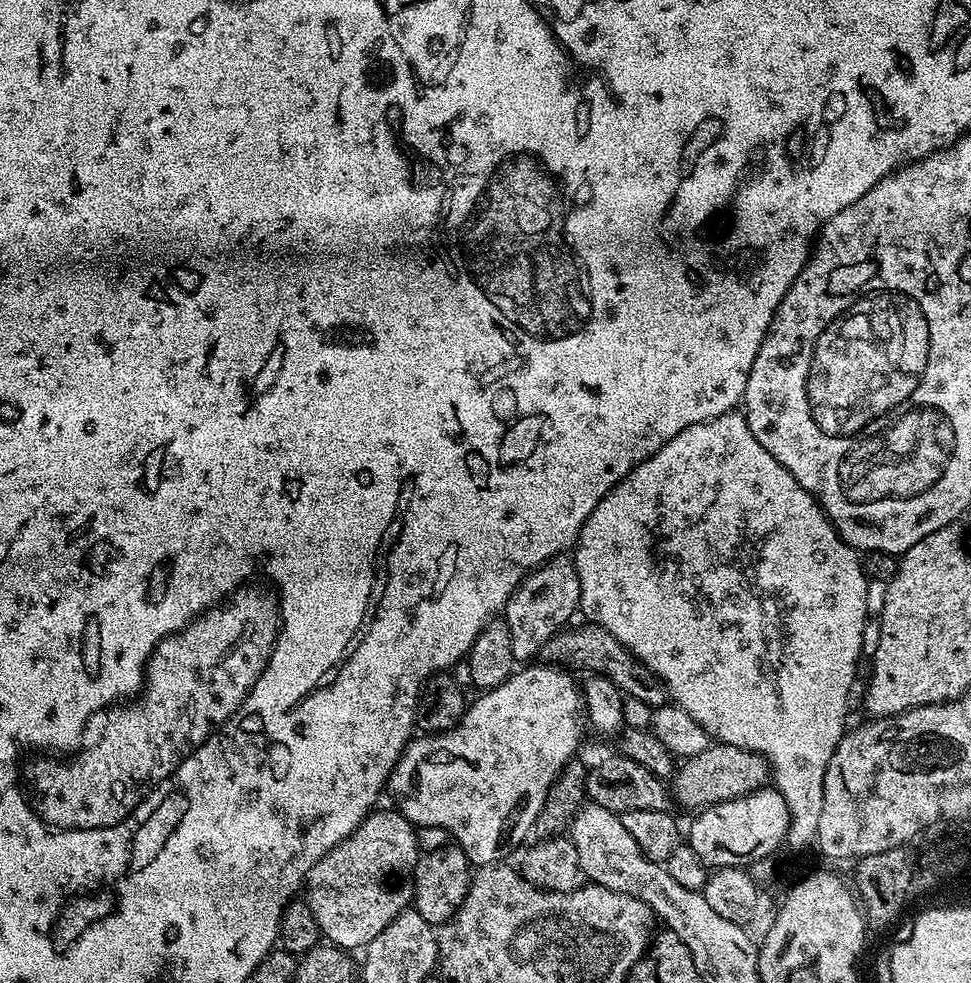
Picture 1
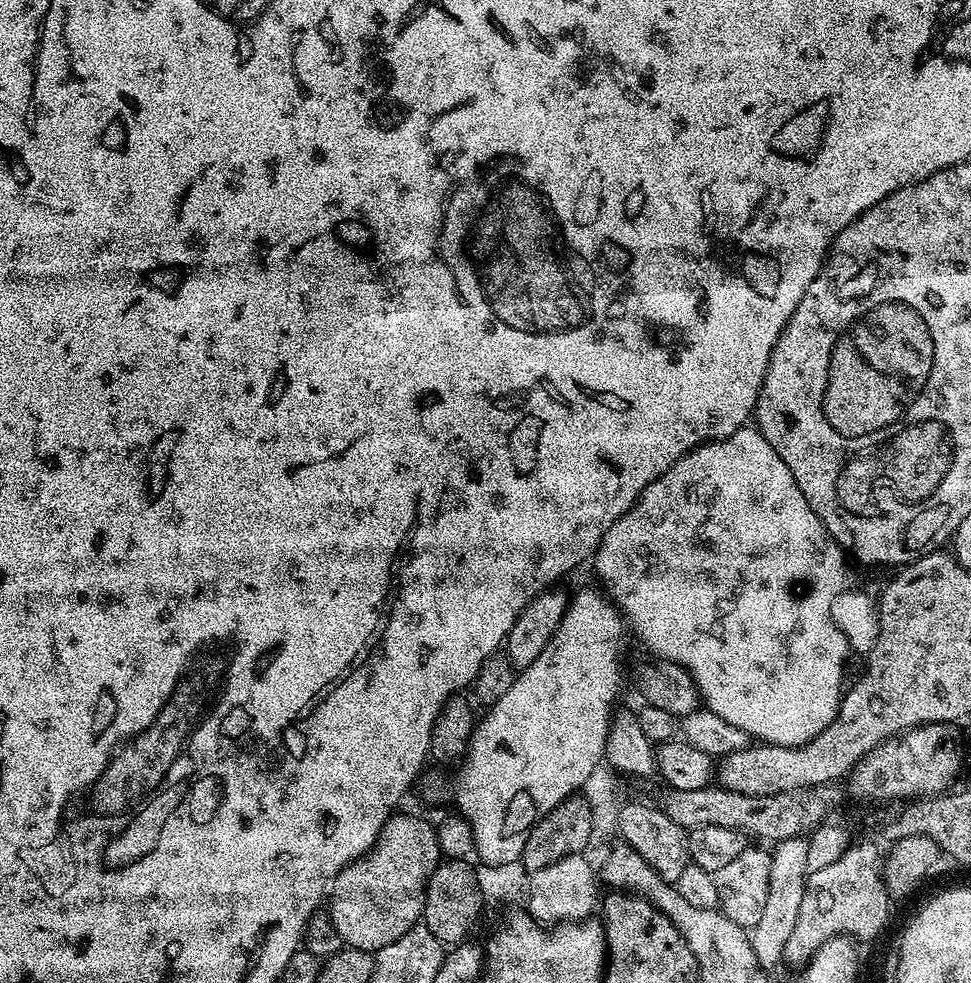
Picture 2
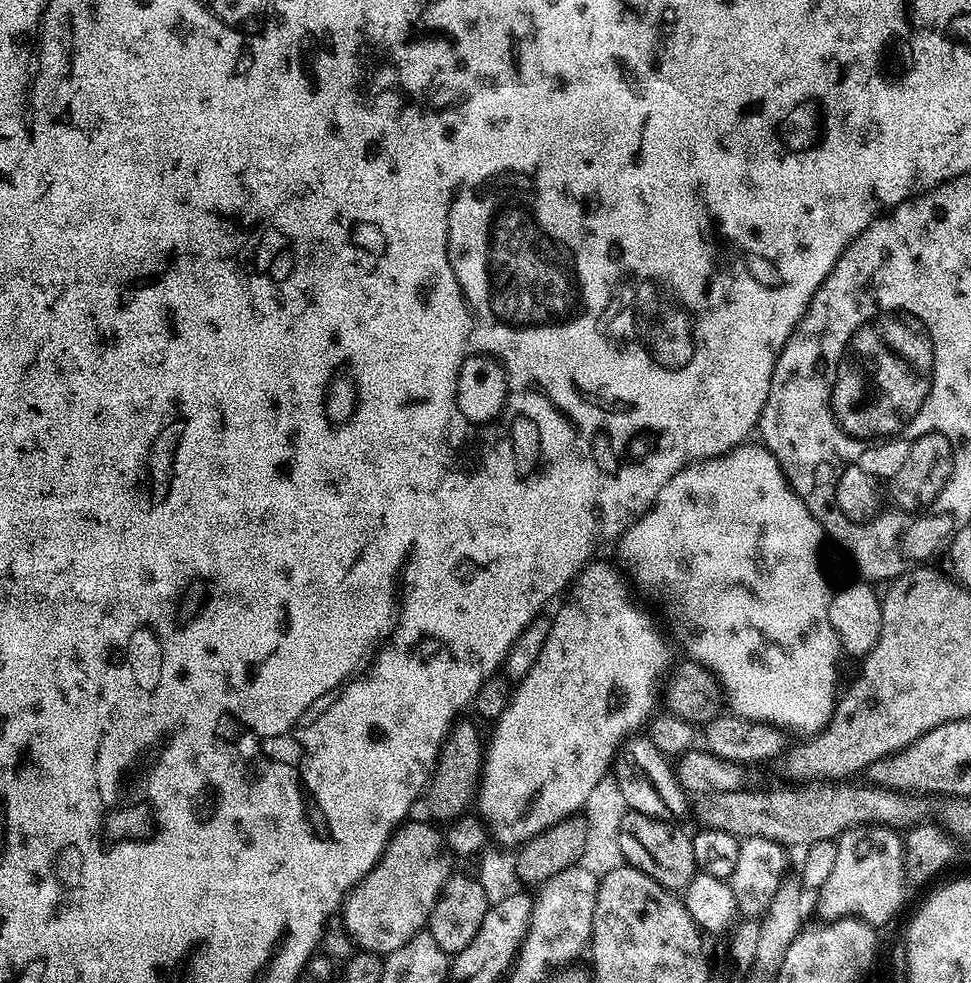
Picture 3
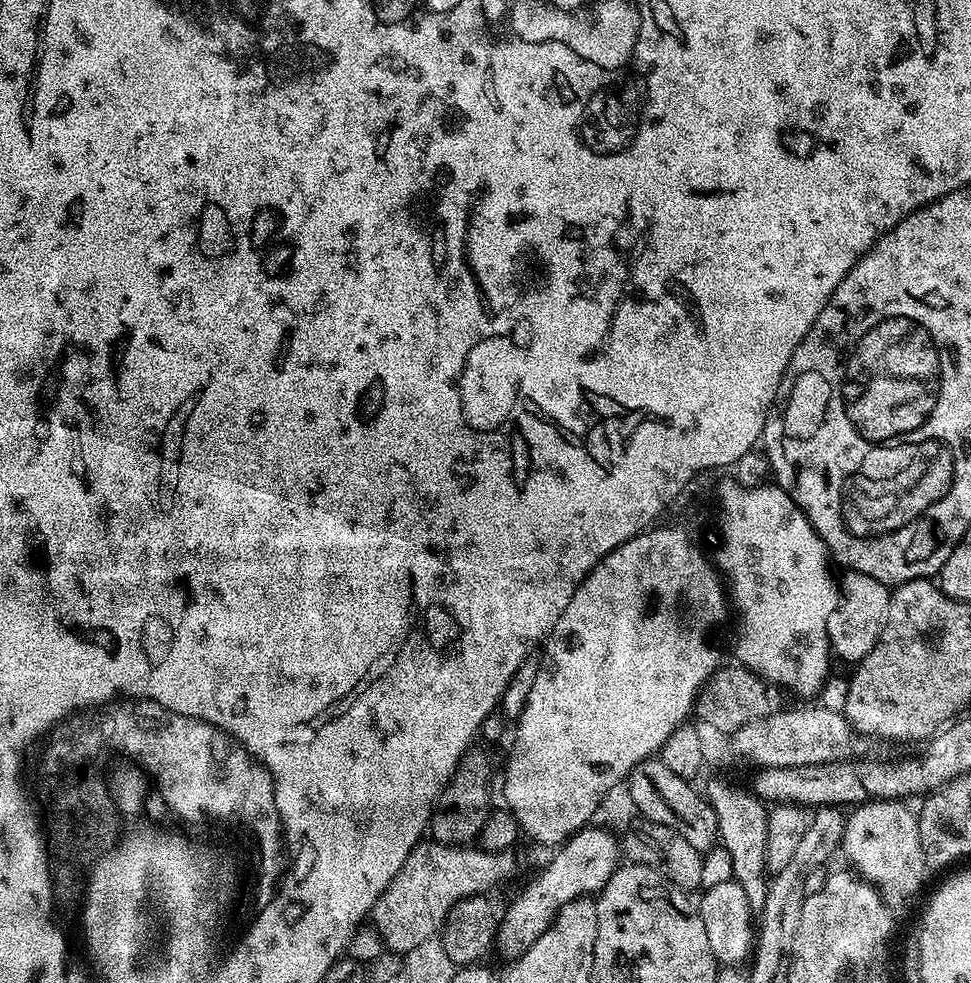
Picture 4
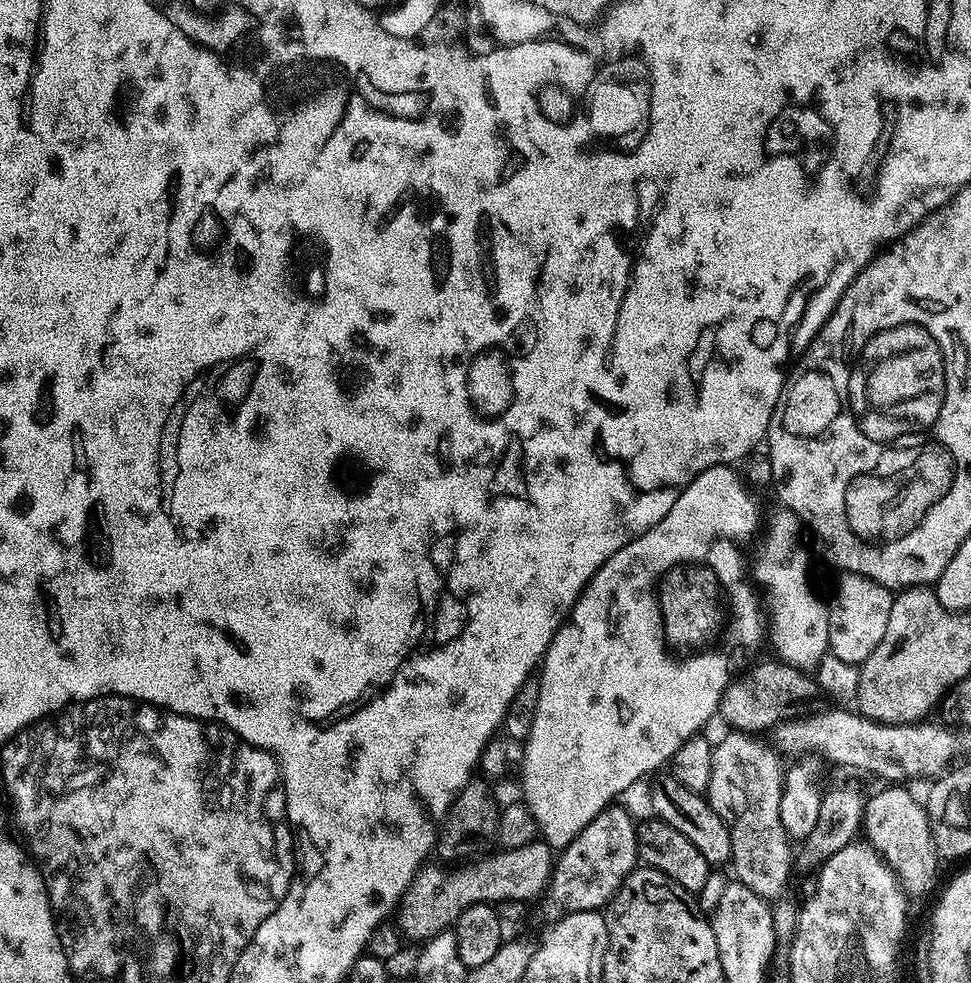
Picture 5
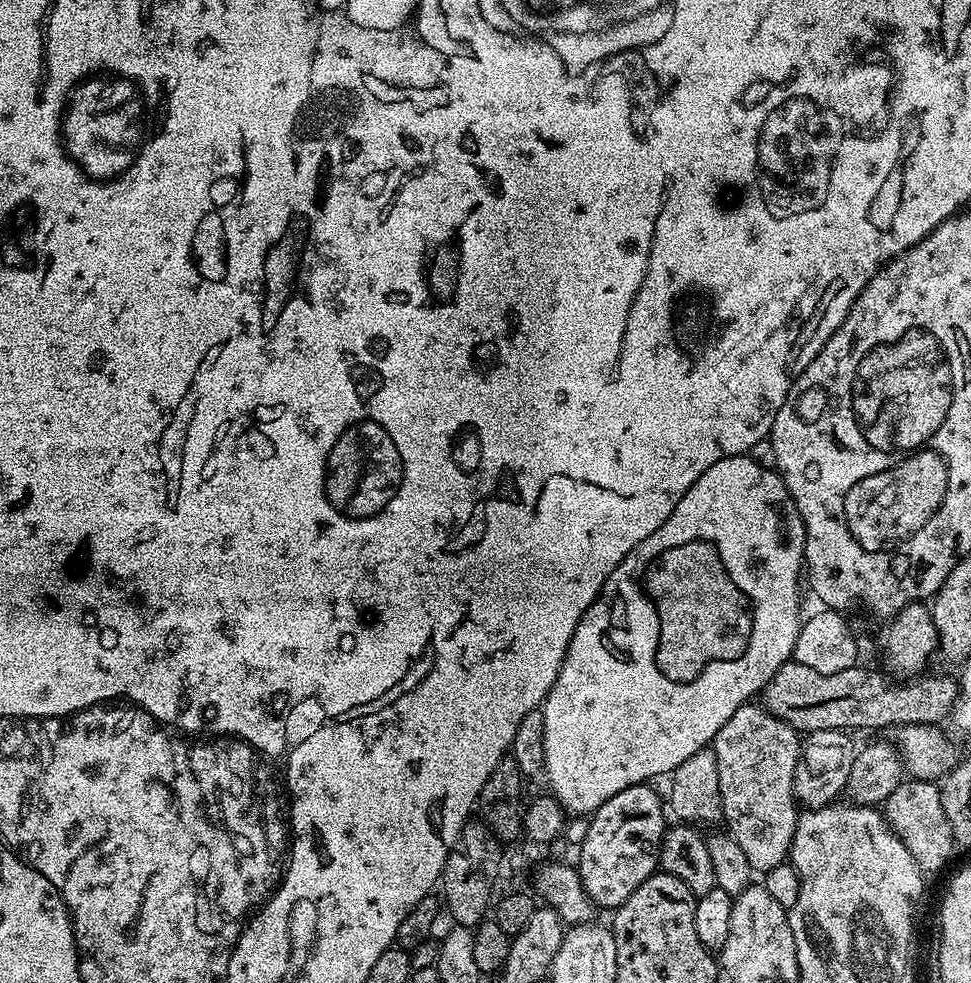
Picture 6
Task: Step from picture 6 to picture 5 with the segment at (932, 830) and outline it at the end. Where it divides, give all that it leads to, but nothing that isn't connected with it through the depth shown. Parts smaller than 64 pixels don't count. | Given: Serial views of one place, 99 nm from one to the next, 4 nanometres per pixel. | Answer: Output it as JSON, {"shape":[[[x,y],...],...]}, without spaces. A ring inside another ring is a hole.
{"shape":[[[884,786],[881,792],[867,797],[862,832],[885,862],[891,865],[900,885],[909,897],[924,896],[936,884],[938,853],[928,821],[928,810],[907,792],[904,786]]]}

